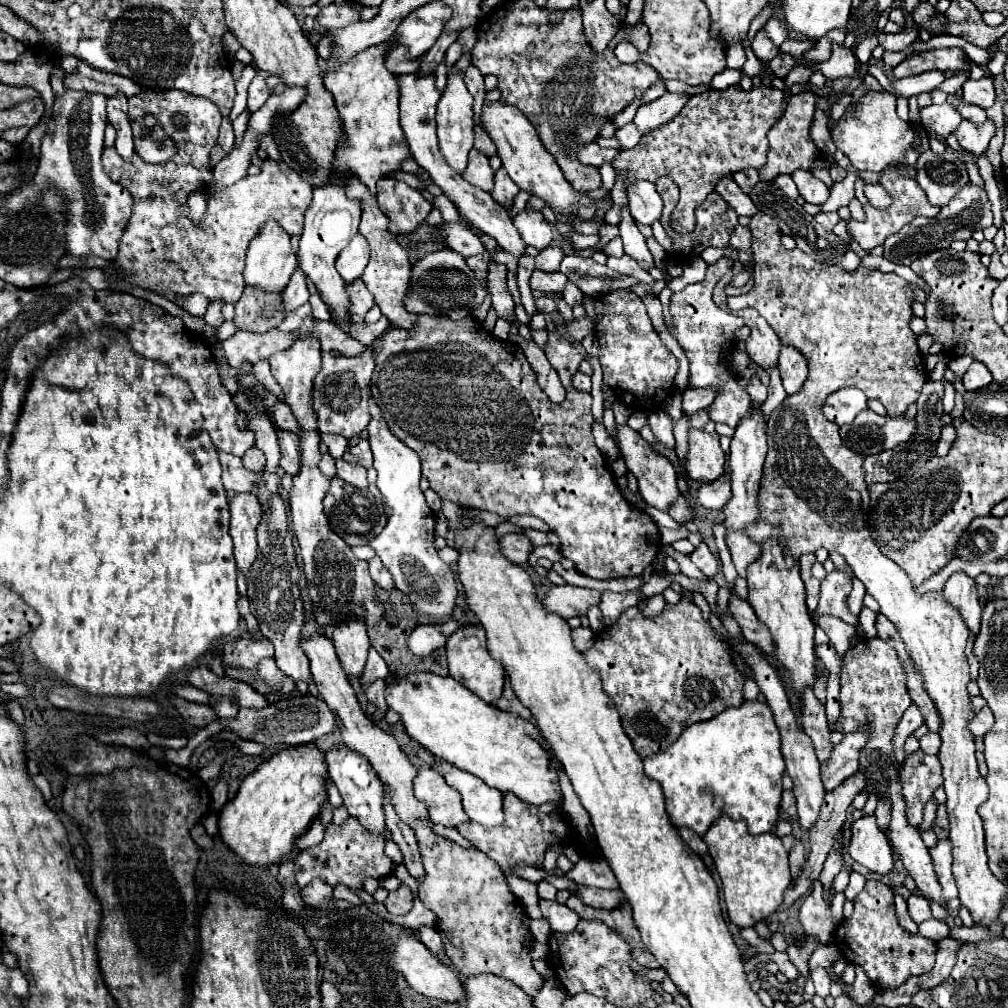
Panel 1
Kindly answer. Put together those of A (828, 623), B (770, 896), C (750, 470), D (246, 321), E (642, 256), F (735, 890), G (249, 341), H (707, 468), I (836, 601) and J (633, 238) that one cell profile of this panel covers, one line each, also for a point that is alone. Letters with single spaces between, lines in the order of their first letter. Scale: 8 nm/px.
A
B F
C
D
E J
G
H
I

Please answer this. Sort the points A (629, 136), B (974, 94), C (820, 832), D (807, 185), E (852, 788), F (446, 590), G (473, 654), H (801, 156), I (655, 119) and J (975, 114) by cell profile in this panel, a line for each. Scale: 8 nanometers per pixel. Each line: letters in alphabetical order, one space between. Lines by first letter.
A
B
C E
D
F
G
H
I
J

